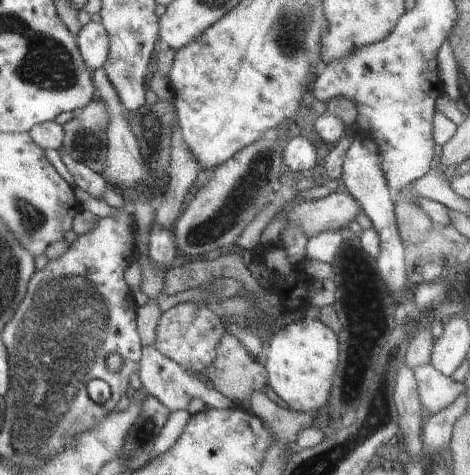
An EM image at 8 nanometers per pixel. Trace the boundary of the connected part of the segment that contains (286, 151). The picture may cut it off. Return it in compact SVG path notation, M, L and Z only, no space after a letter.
M291 134L283 148L282 158L289 171L309 180L316 165L317 152L306 138Z

